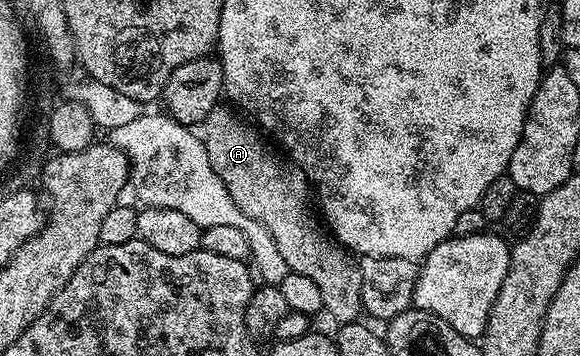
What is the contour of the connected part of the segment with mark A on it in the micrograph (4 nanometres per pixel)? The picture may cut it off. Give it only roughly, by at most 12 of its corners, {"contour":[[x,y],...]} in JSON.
{"contour":[[223,104],[209,164],[245,216],[309,276],[336,323],[364,313],[363,273],[313,209],[302,170]]}

